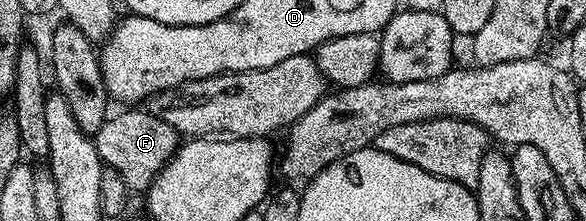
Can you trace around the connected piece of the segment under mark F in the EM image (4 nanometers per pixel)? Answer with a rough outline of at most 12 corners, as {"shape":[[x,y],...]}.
{"shape":[[143,108],[94,135],[107,168],[146,191],[182,138]]}

